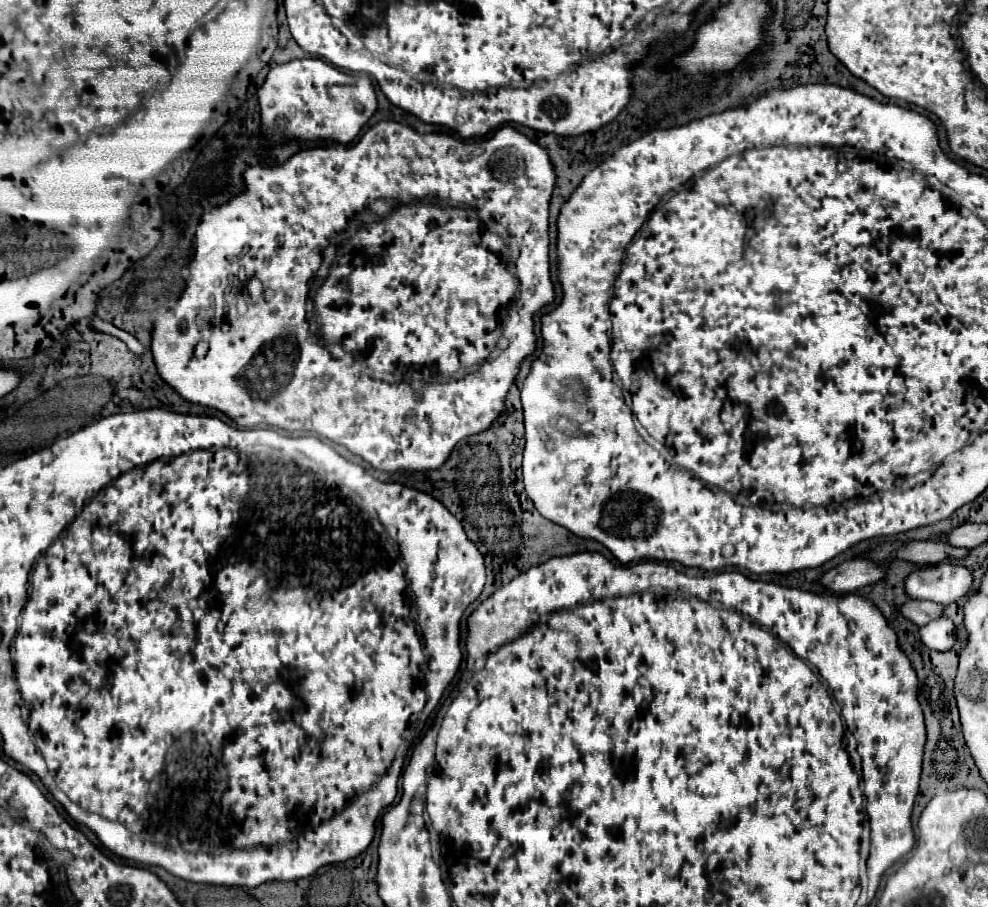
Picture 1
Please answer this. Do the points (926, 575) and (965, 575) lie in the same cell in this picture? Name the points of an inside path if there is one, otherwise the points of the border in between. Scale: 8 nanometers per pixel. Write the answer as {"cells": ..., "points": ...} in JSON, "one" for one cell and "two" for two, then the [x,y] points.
{"cells":"one","points":[[938,585]]}

